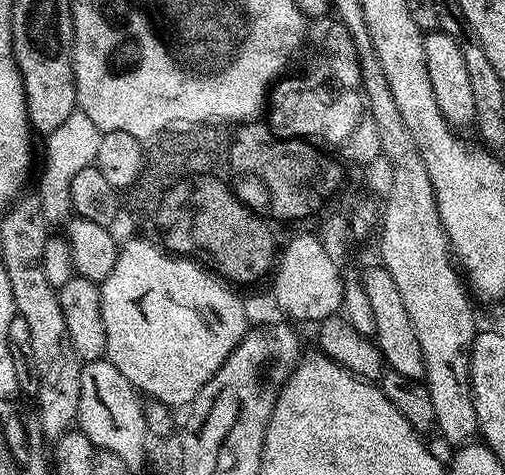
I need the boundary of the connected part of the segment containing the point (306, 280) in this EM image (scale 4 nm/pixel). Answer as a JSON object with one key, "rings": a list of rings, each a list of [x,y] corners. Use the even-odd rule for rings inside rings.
{"rings":[[[322,238],[310,240],[311,259],[306,259],[305,247],[291,243],[291,251],[283,259],[283,272],[273,281],[273,295],[283,302],[281,309],[288,320],[300,319],[303,323],[318,324],[336,314],[343,303],[343,279],[339,276],[340,264],[325,253]]]}

